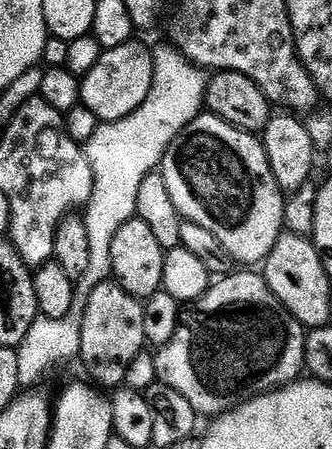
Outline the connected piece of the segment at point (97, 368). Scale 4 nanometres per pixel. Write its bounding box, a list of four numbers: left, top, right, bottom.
[80,281,147,389]

